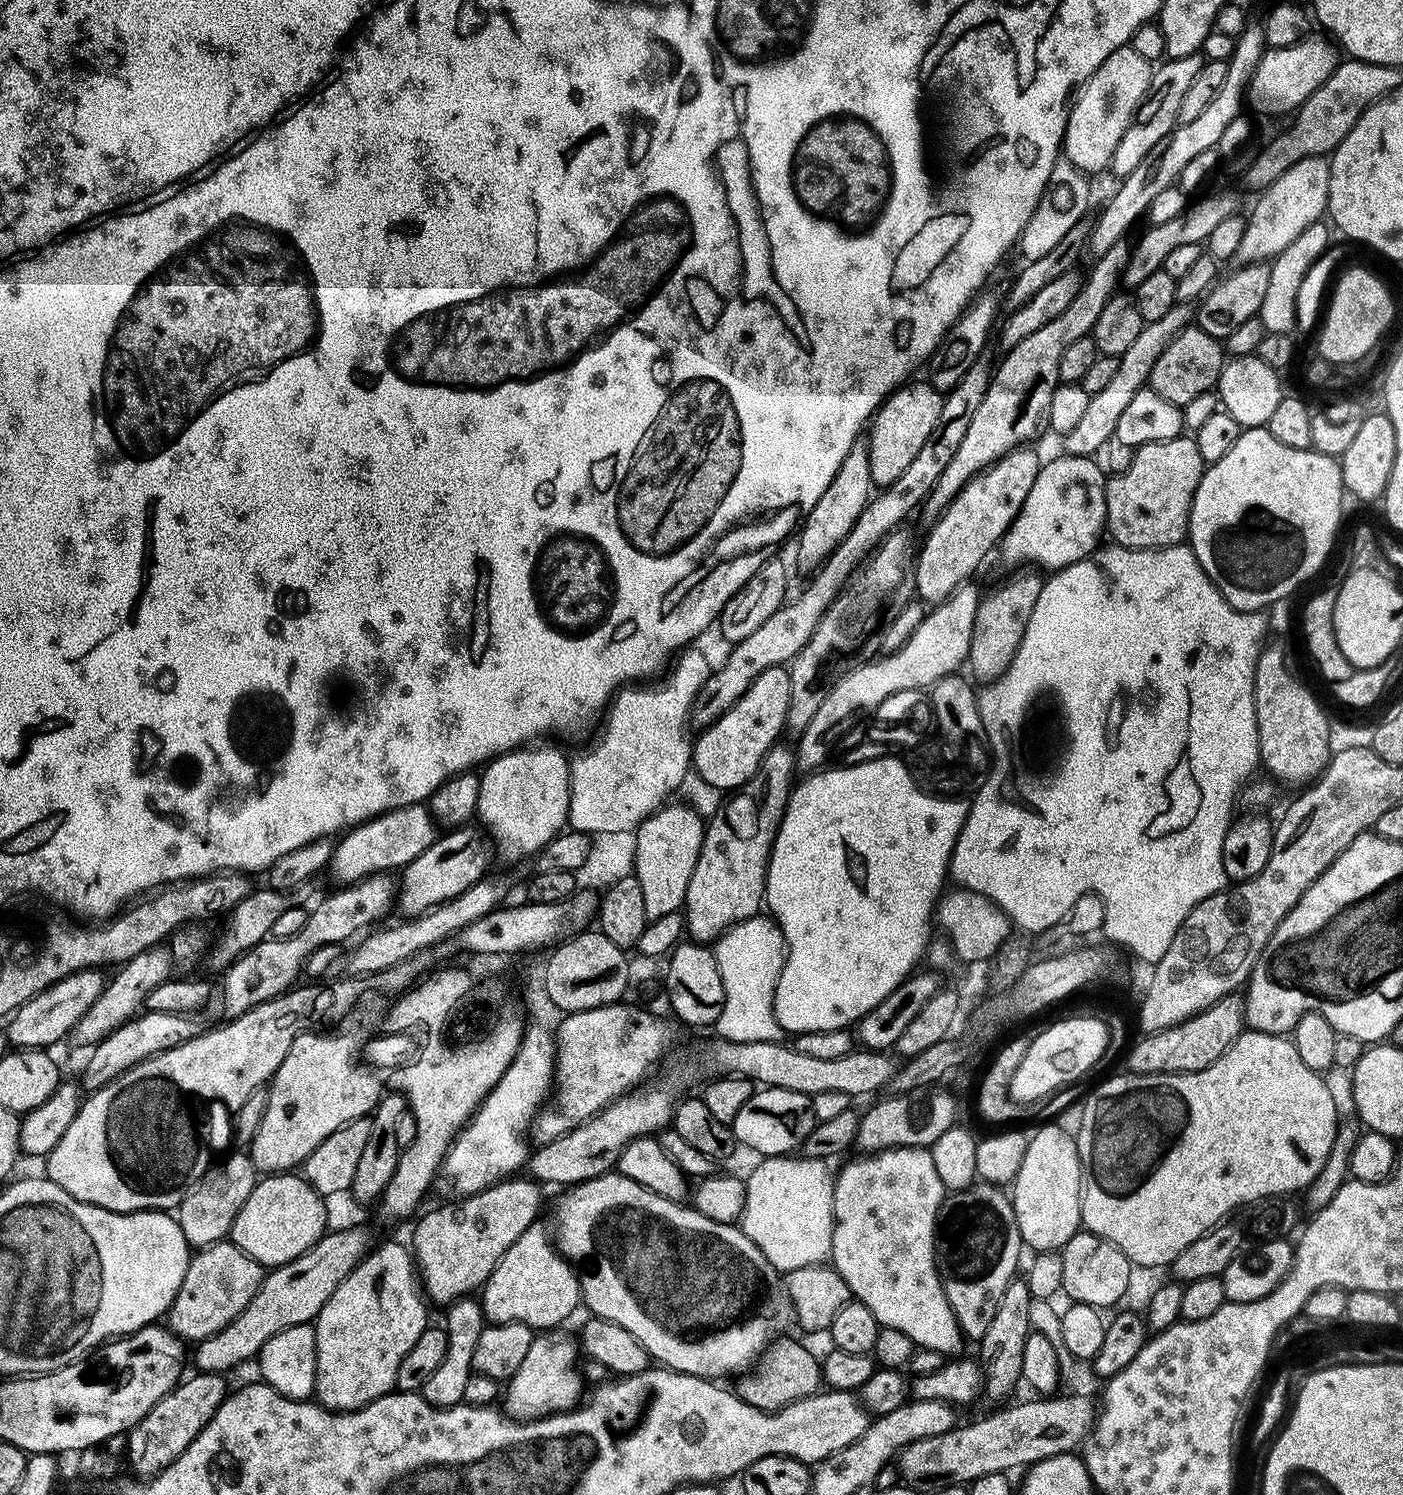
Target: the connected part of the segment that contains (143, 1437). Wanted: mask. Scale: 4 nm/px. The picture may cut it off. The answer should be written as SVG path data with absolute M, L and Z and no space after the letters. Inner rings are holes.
M201 1371L195 1375L181 1379L133 1428L128 1429L126 1464L128 1462L140 1475L137 1477L151 1478L173 1464L178 1454L182 1454L182 1450L186 1450L186 1446L198 1438L198 1434L208 1425L210 1418L214 1418L218 1406L222 1406L228 1396L230 1385L227 1375Z

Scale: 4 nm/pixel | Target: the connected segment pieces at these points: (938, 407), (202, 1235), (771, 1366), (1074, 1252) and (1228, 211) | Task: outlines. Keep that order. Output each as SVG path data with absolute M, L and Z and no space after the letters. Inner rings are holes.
M927 379L915 380L901 384L885 399L876 409L867 429L868 473L872 475L873 485L887 486L902 478L906 466L914 462L914 457L917 456L918 450L922 450L926 438L930 438L930 430L934 430L938 414L942 414L945 393L939 392Z
M236 1150L220 1165L209 1167L203 1178L184 1195L184 1201L178 1209L178 1219L182 1234L193 1249L207 1248L209 1244L219 1244L231 1233L234 1218L238 1218L238 1210L250 1198L254 1190L258 1173L251 1155L244 1150ZM217 1167L217 1168L216 1168Z
M781 1338L775 1341L759 1361L760 1372L753 1376L744 1374L739 1377L740 1385L735 1385L734 1391L740 1399L763 1412L776 1412L787 1404L793 1404L795 1400L801 1400L804 1396L815 1396L821 1391L821 1361L812 1357L810 1349L803 1348L798 1341L792 1339Z
M1081 1230L1072 1235L1070 1242L1064 1244L1060 1257L1064 1283L1062 1292L1069 1296L1069 1301L1107 1310L1111 1304L1118 1303L1127 1294L1128 1287L1132 1284L1132 1261L1126 1258L1126 1254L1122 1254L1122 1250L1118 1250L1118 1246L1093 1232Z
M1222 192L1214 194L1200 202L1194 203L1185 212L1174 217L1170 222L1162 225L1151 225L1141 236L1137 244L1133 245L1132 256L1127 268L1121 276L1121 283L1130 290L1134 290L1140 285L1149 274L1159 271L1166 260L1167 254L1170 254L1175 247L1192 244L1200 244L1207 241L1208 236L1223 218L1237 215L1239 213L1240 200L1232 192Z

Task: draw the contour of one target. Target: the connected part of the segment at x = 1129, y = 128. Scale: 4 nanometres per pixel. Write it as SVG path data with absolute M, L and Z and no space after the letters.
M1197 54L1186 58L1165 59L1155 65L1144 100L1136 108L1132 121L1126 126L1125 133L1114 149L1110 172L1113 172L1116 178L1126 177L1132 170L1137 169L1138 162L1141 162L1158 142L1171 134L1172 129L1177 126L1176 115L1178 106L1182 106L1182 97L1185 96L1190 82L1194 82L1194 74L1202 70L1204 61L1203 55Z

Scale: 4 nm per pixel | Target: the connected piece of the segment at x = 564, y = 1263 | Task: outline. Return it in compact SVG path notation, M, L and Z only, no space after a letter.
M540 1226L527 1228L518 1242L514 1242L514 1246L502 1254L498 1266L494 1266L482 1289L485 1321L493 1324L518 1322L533 1330L552 1330L555 1324L562 1323L576 1307L581 1307L580 1276L577 1269L557 1252L549 1233L545 1229L544 1232Z

